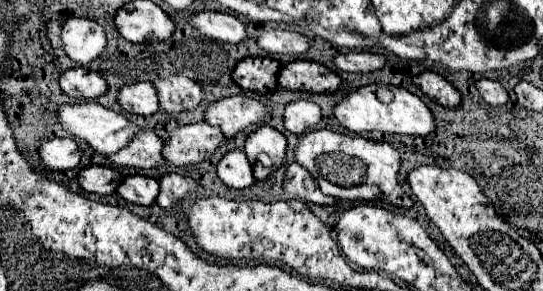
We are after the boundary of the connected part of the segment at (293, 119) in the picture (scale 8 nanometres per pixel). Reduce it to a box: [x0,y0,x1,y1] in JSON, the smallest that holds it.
[285,101,321,135]

